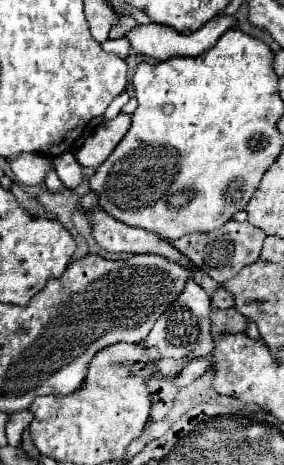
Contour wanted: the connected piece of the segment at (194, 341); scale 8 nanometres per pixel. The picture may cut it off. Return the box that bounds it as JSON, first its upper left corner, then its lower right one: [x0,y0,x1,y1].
[144,281,214,379]

